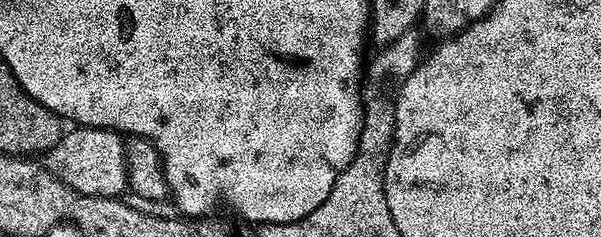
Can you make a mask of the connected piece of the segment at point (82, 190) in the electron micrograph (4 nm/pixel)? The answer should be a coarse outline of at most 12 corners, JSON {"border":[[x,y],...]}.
{"border":[[68,128],[47,172],[80,197],[128,192],[114,129]]}

